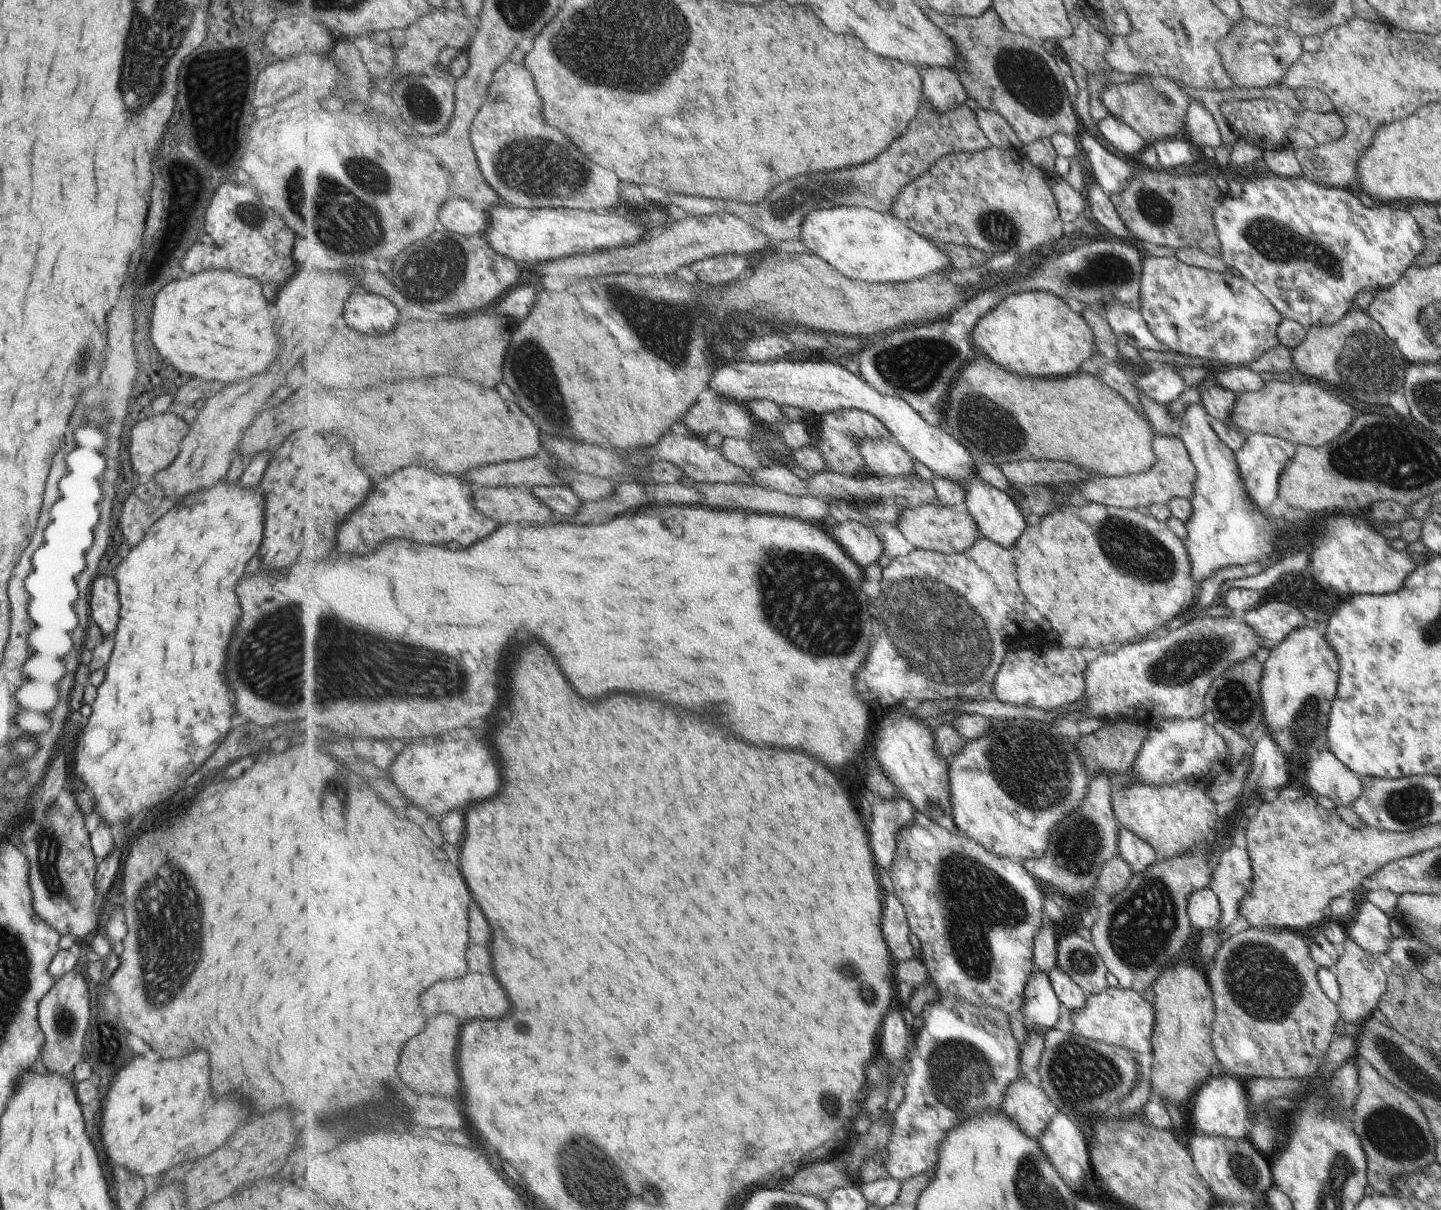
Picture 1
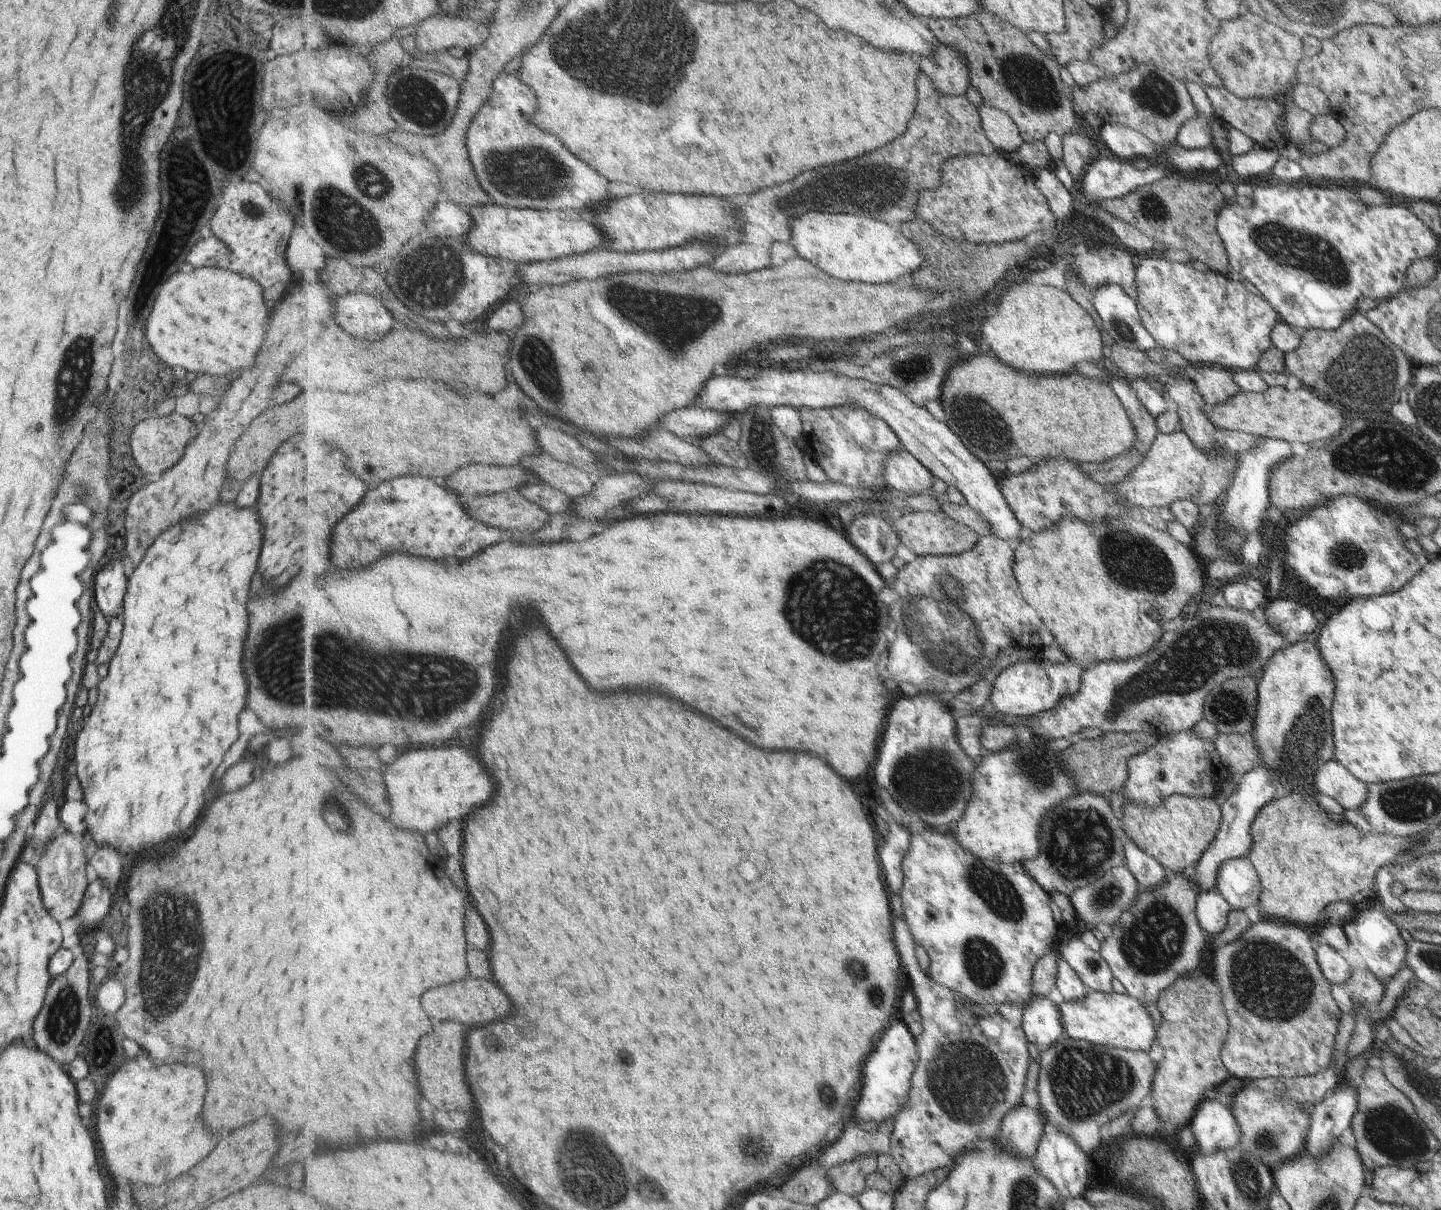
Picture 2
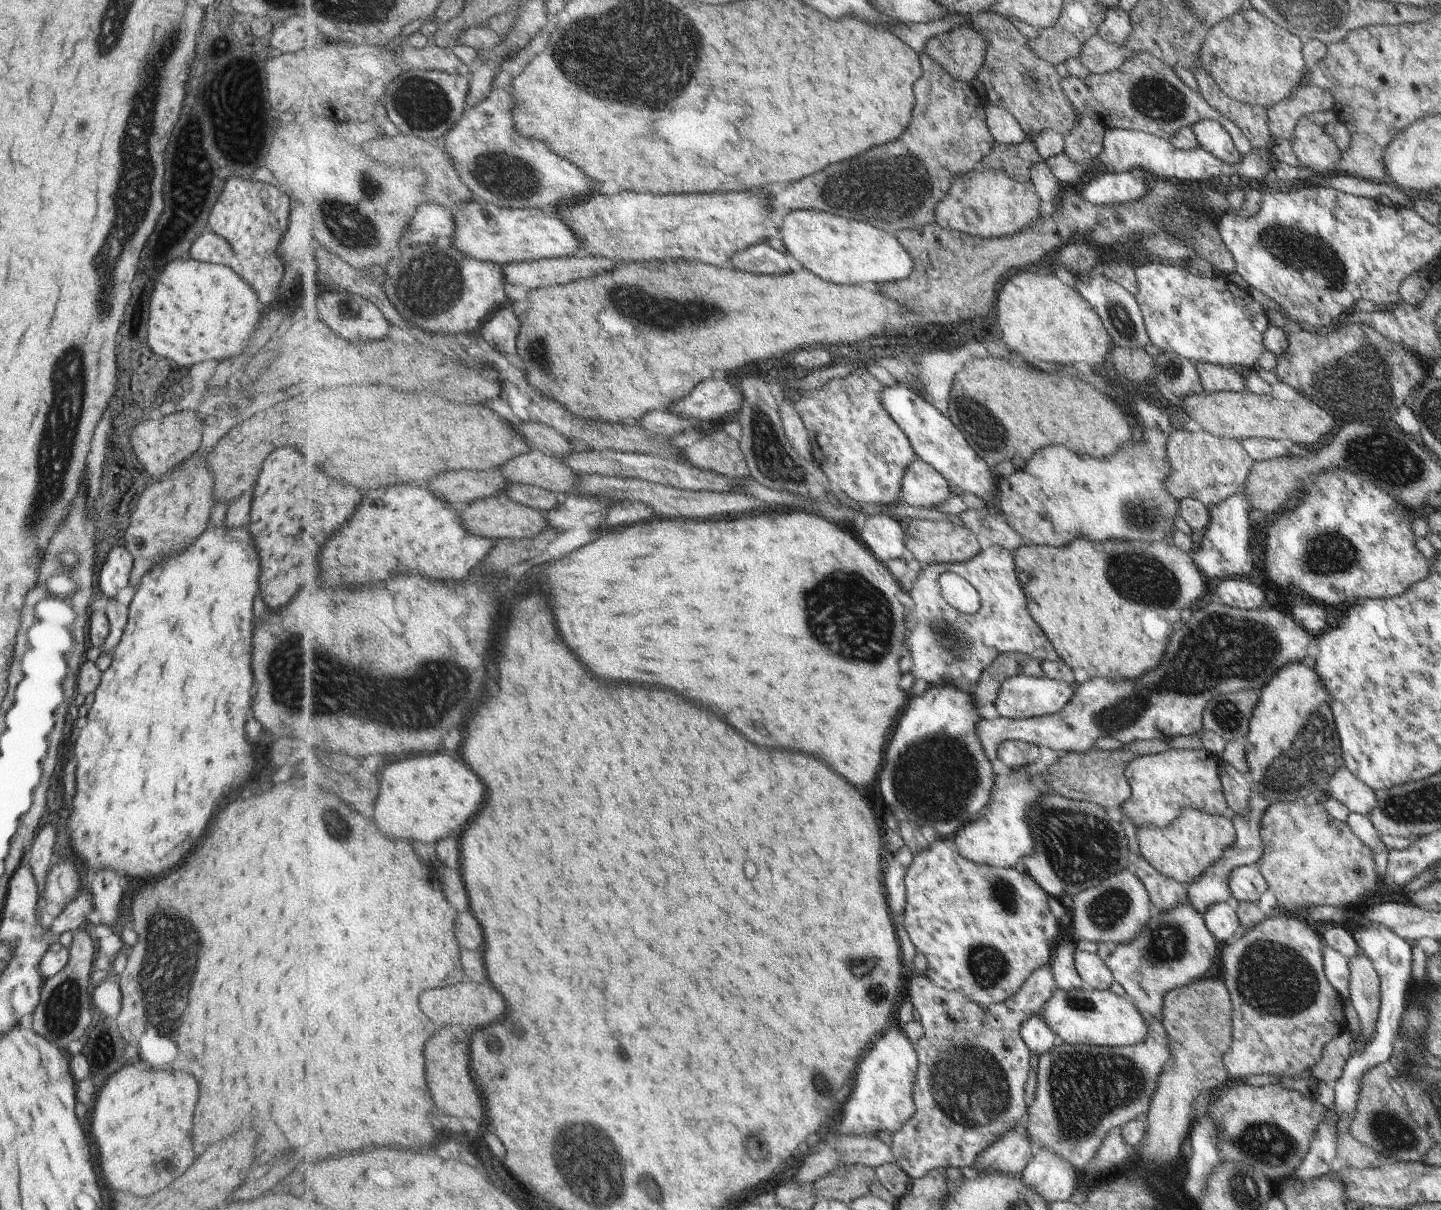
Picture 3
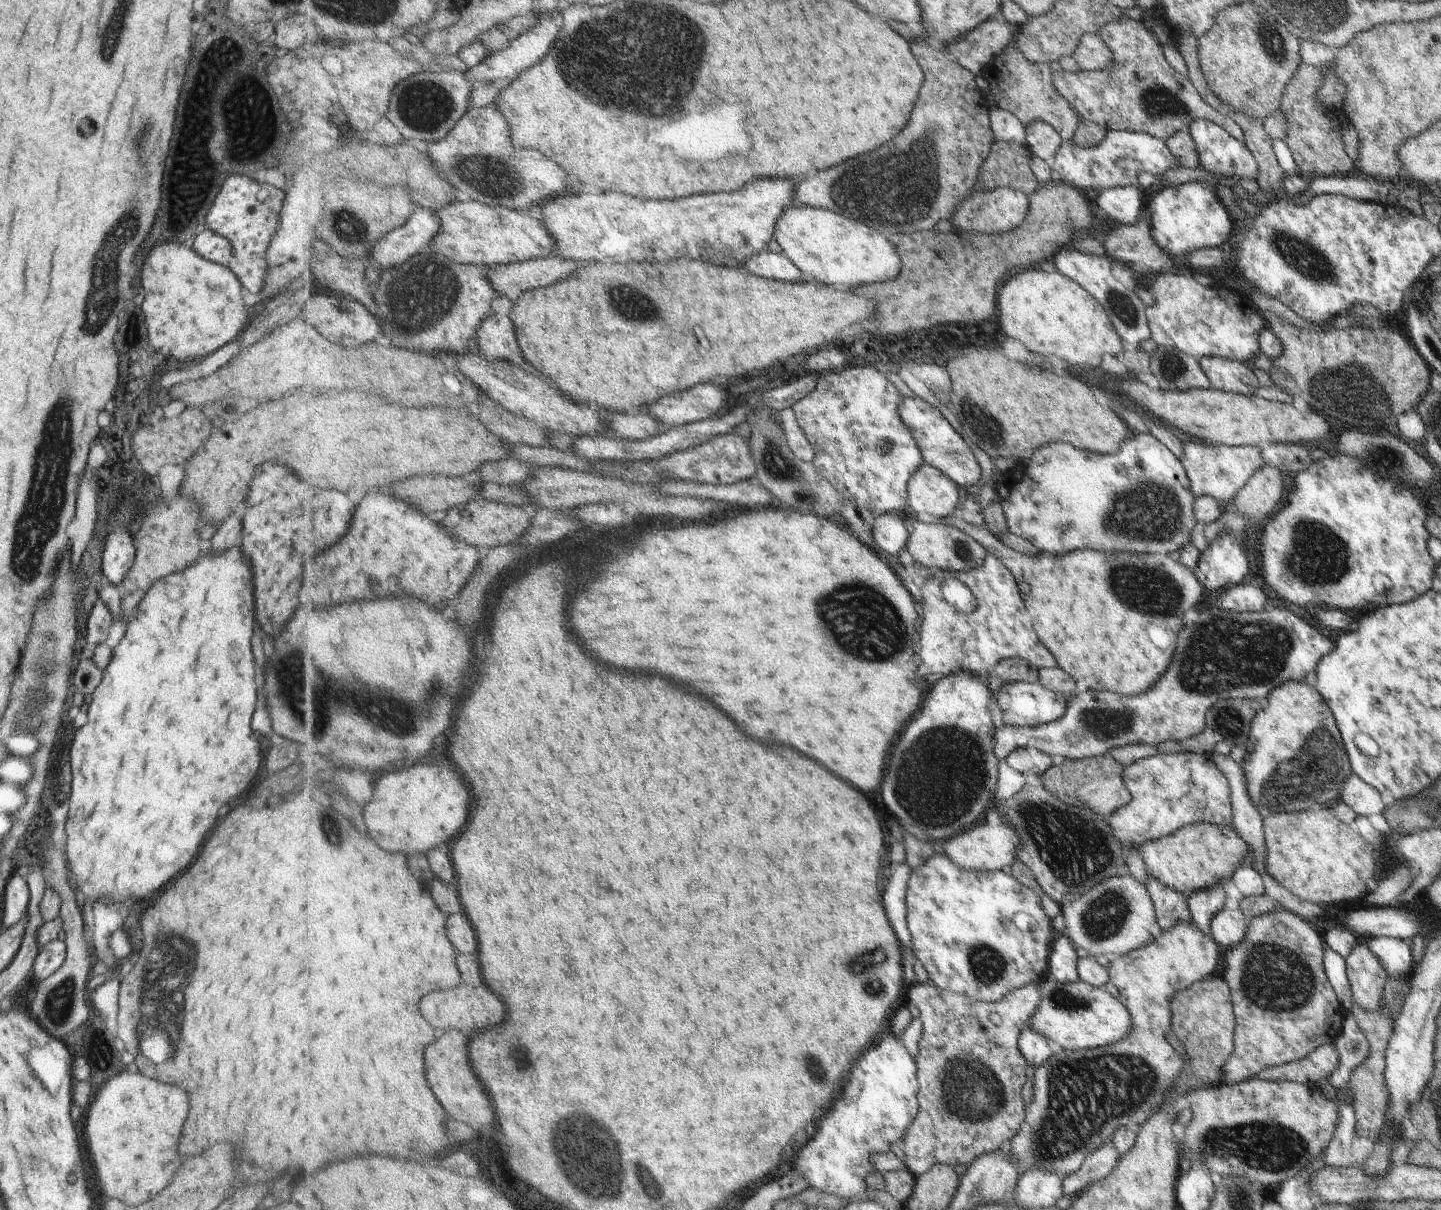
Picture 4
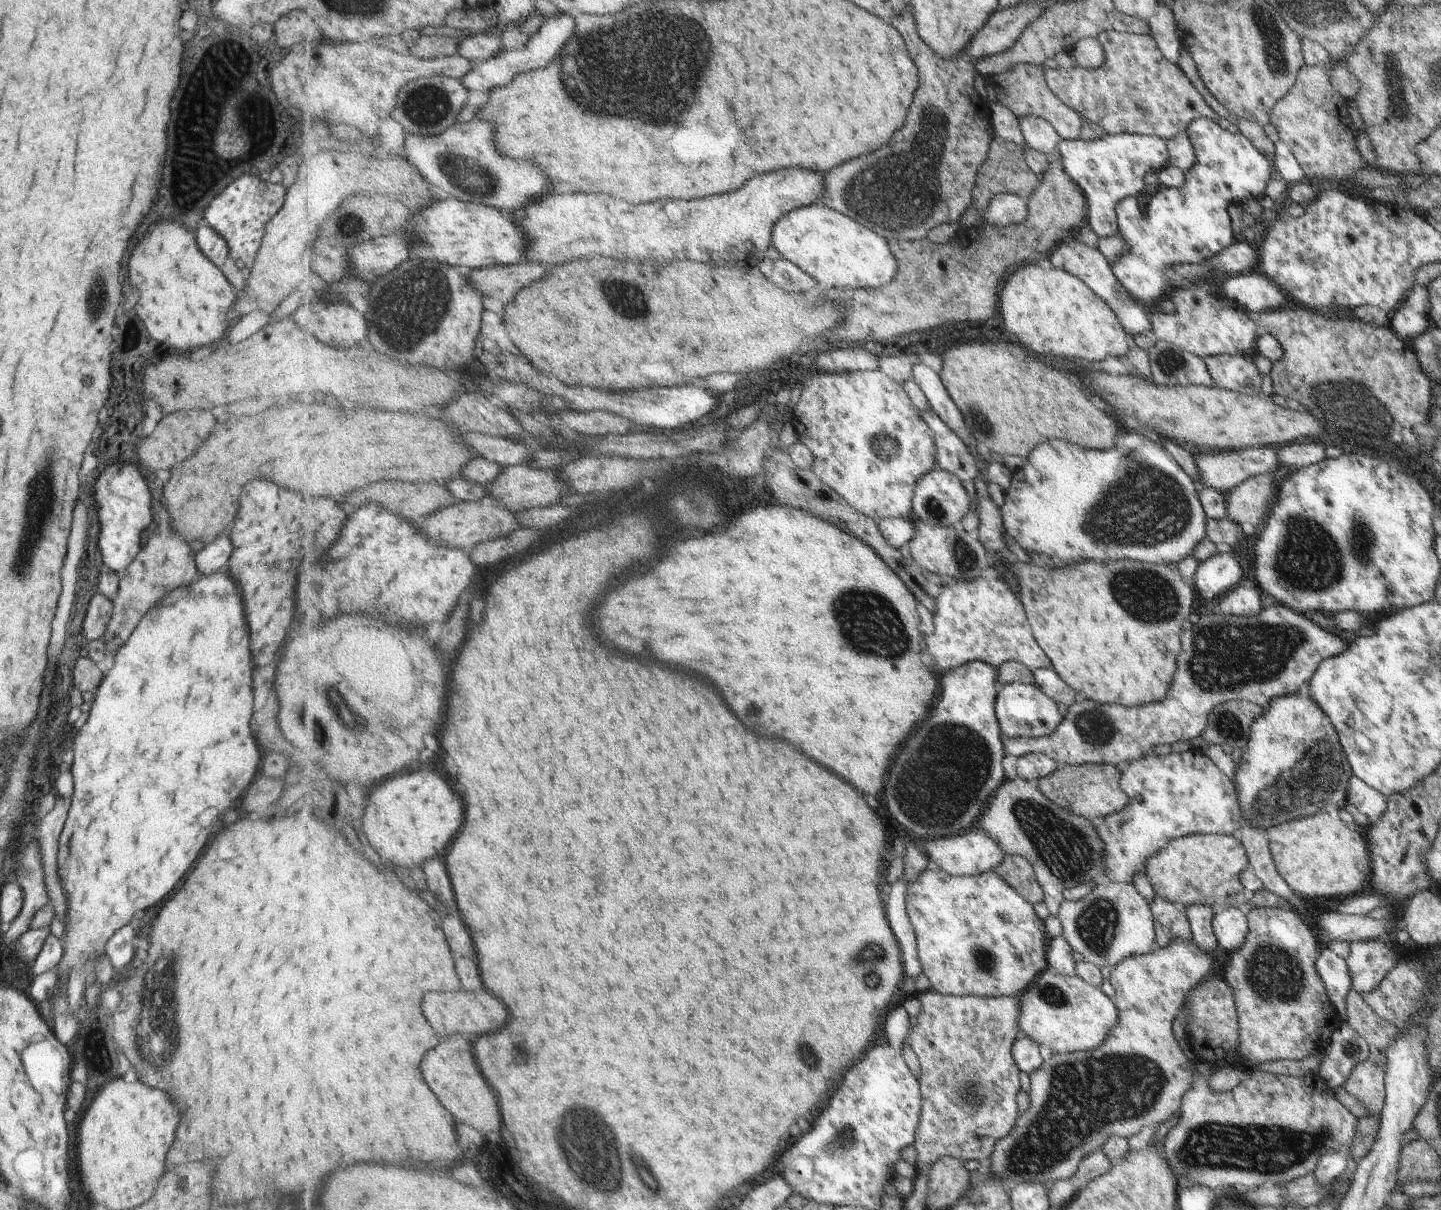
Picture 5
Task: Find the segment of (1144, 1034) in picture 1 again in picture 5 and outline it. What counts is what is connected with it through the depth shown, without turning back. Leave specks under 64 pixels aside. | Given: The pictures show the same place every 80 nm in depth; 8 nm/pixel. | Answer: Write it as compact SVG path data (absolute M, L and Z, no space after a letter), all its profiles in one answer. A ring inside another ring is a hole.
M1047 968L1030 982L1019 996L1021 996L1021 1013L1018 1014L1019 1035L1024 1035L1038 1046L1049 1046L1053 1053L1095 1049L1119 1024L1115 1002L1099 987L1083 982L1077 974L1062 975Z

